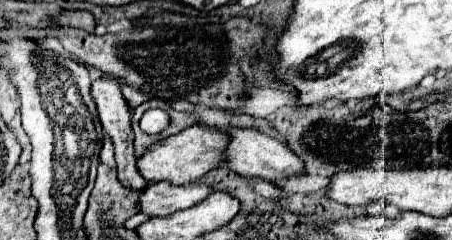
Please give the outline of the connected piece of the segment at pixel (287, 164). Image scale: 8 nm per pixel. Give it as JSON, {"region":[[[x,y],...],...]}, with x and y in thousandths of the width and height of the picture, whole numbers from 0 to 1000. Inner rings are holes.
{"region":[[[507,533],[511,550],[511,583],[498,633],[498,667],[511,683],[511,700],[542,733],[542,742],[577,742],[591,750],[600,767],[613,775],[613,758],[622,758],[626,742],[644,742],[644,733],[666,733],[675,692],[670,667],[626,592],[617,592],[613,575],[560,542],[560,533]]]}

